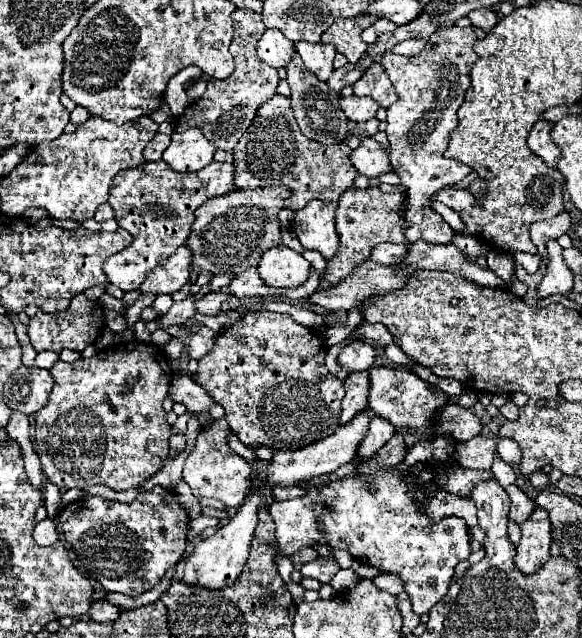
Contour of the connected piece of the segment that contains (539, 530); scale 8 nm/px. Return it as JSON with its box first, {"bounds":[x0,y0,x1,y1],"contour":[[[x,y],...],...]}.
{"bounds":[515,508,551,572],"contour":[[[535,508],[533,514],[521,524],[521,542],[517,544],[515,566],[525,572],[537,572],[549,560],[551,546],[551,522],[543,508]]]}

